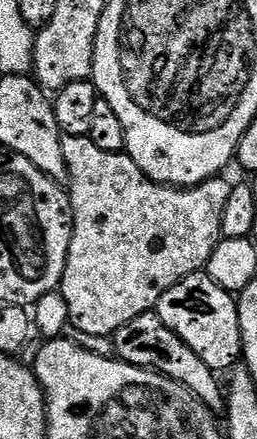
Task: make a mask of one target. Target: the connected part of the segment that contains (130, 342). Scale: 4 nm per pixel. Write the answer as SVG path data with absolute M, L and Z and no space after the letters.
M156 312L139 315L131 319L131 323L119 327L119 331L113 333L111 344L114 349L112 352L128 365L140 369L154 369L165 377L183 383L183 387L195 394L208 409L221 411L226 408L227 397L223 392L223 385L221 389L217 382L218 374L211 367L207 367L207 363L203 363L203 359L199 359L199 355L195 355L195 351L191 351L191 347L187 347L187 343L183 343L183 339L179 339L179 335L175 335L175 331L171 331L171 327L167 327L167 323L163 323L163 319L159 319Z

